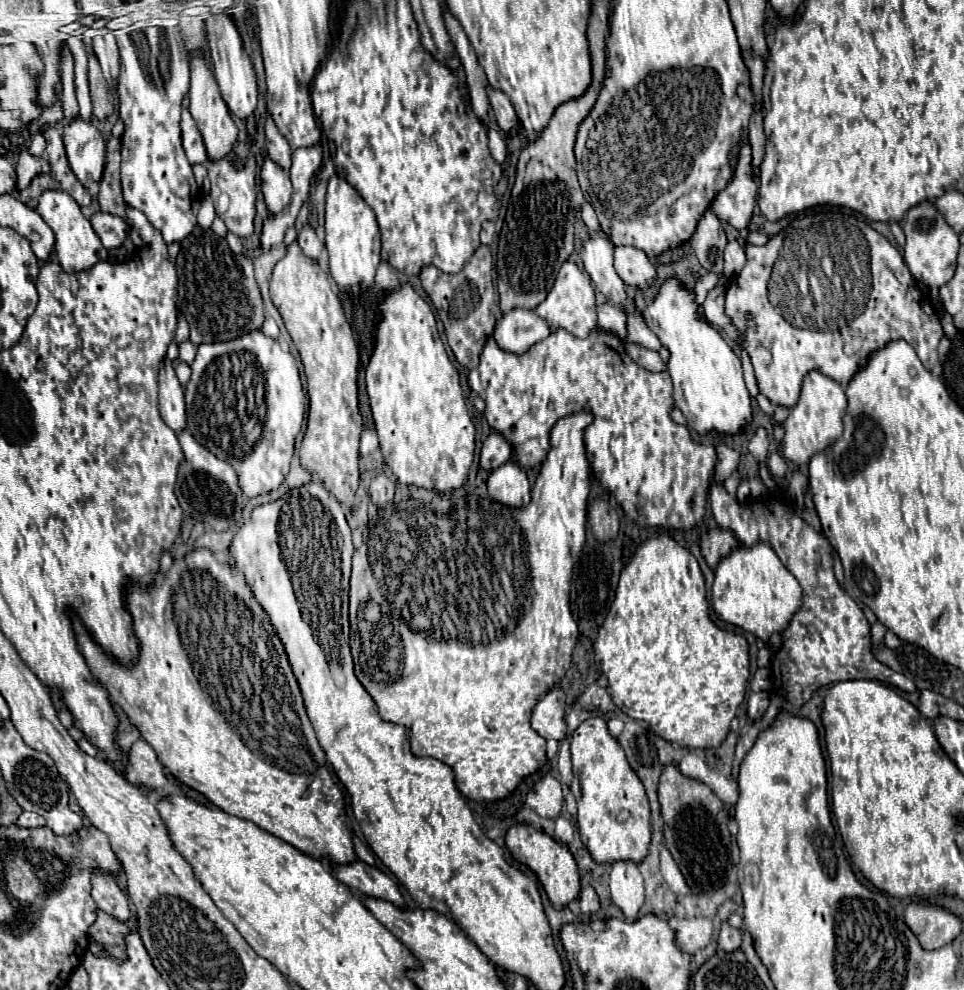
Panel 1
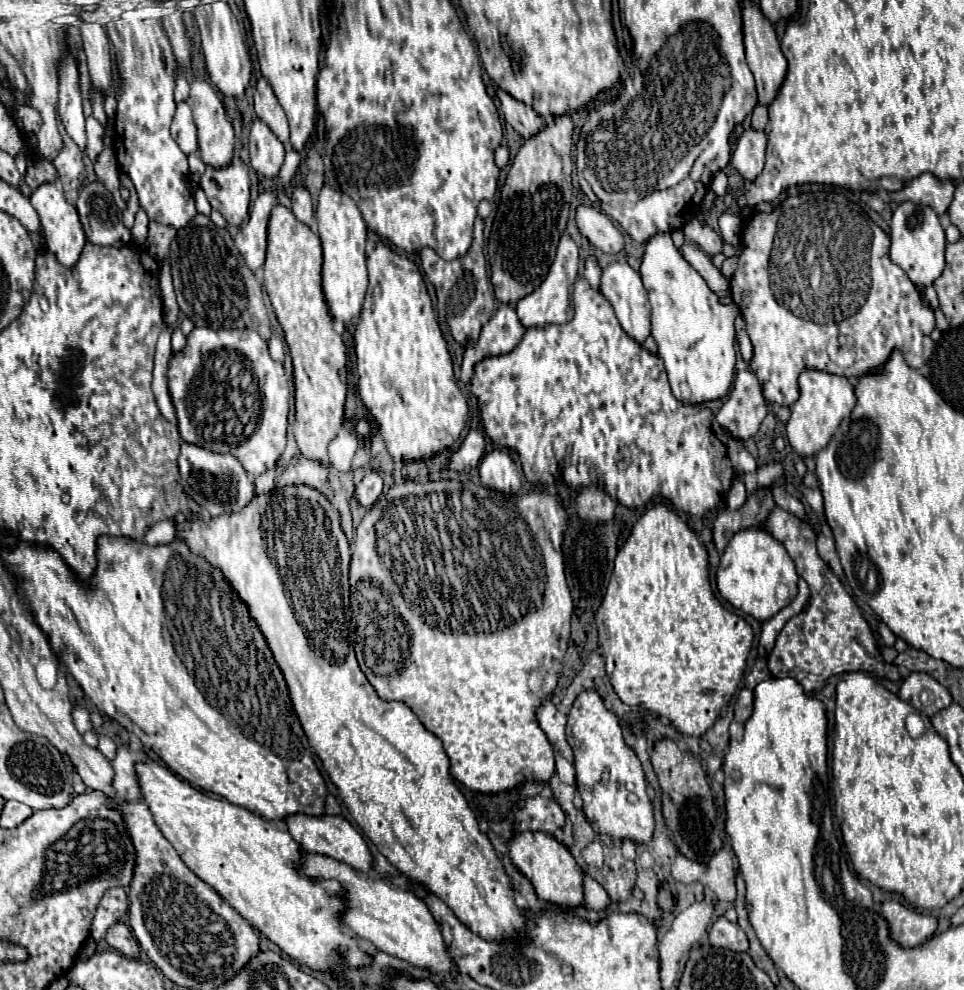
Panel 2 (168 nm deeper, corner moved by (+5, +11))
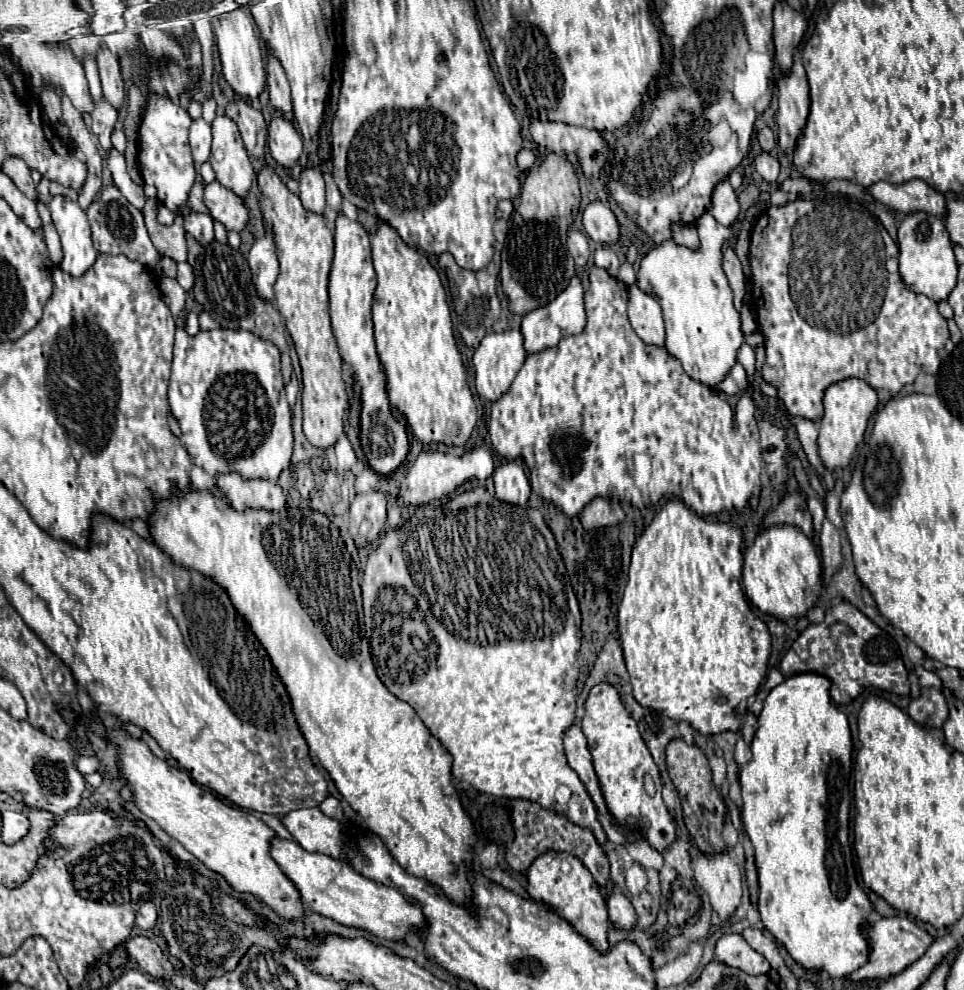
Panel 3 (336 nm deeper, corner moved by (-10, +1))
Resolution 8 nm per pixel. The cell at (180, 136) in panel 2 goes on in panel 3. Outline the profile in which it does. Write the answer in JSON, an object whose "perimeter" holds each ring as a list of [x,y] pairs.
{"perimeter":[[[203,118],[193,120],[193,124],[189,128],[189,144],[191,144],[193,160],[197,164],[203,164],[203,162],[209,160],[209,154],[211,154],[211,126]]]}

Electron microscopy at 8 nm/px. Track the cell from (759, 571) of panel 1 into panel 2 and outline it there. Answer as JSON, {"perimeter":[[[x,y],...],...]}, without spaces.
{"perimeter":[[[752,526],[736,532],[728,542],[720,558],[716,582],[720,594],[734,608],[740,608],[742,612],[764,622],[770,620],[778,610],[782,610],[790,600],[796,598],[798,574],[786,548],[764,528]]]}

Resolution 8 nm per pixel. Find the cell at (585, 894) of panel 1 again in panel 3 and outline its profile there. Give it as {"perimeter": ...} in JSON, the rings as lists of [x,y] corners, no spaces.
{"perimeter":[[[613,892],[607,896],[607,910],[609,910],[609,922],[615,928],[631,930],[635,926],[635,920],[637,920],[635,908],[621,892]]]}

